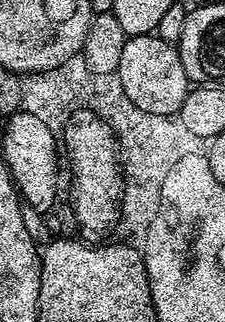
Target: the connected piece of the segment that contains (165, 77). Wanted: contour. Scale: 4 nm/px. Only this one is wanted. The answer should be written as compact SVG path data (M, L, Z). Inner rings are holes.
M154 34L127 39L125 50L121 50L121 66L117 75L121 90L125 90L125 98L129 98L137 110L145 110L145 114L174 117L181 110L189 91L189 81L185 66L181 66L178 47Z

